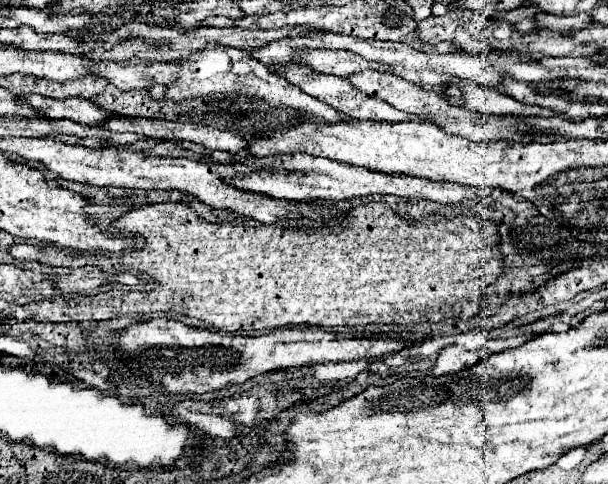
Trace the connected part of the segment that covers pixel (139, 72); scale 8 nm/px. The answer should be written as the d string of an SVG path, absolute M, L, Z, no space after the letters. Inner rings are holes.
M142 59L128 61L90 61L90 67L98 71L98 77L104 77L118 89L148 89L150 83L170 85L178 75L176 63L148 63Z

